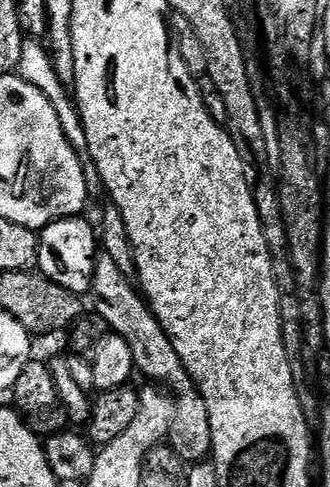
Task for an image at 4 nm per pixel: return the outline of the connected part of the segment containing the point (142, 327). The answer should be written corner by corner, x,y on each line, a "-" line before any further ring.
98,255
93,275
92,296
92,311
101,316
103,322
107,322
112,335
123,338
123,342
131,346
134,369
149,379
146,381
171,393
175,404
175,418
171,422
171,430
167,437
168,447
186,462
204,461
213,450
211,418
207,414
207,406
203,402
200,390
197,389
197,383
183,366
179,354
175,354
171,338
157,321
157,316
149,307
144,295
138,291
130,277
119,271
119,266
115,266
115,261
110,256

